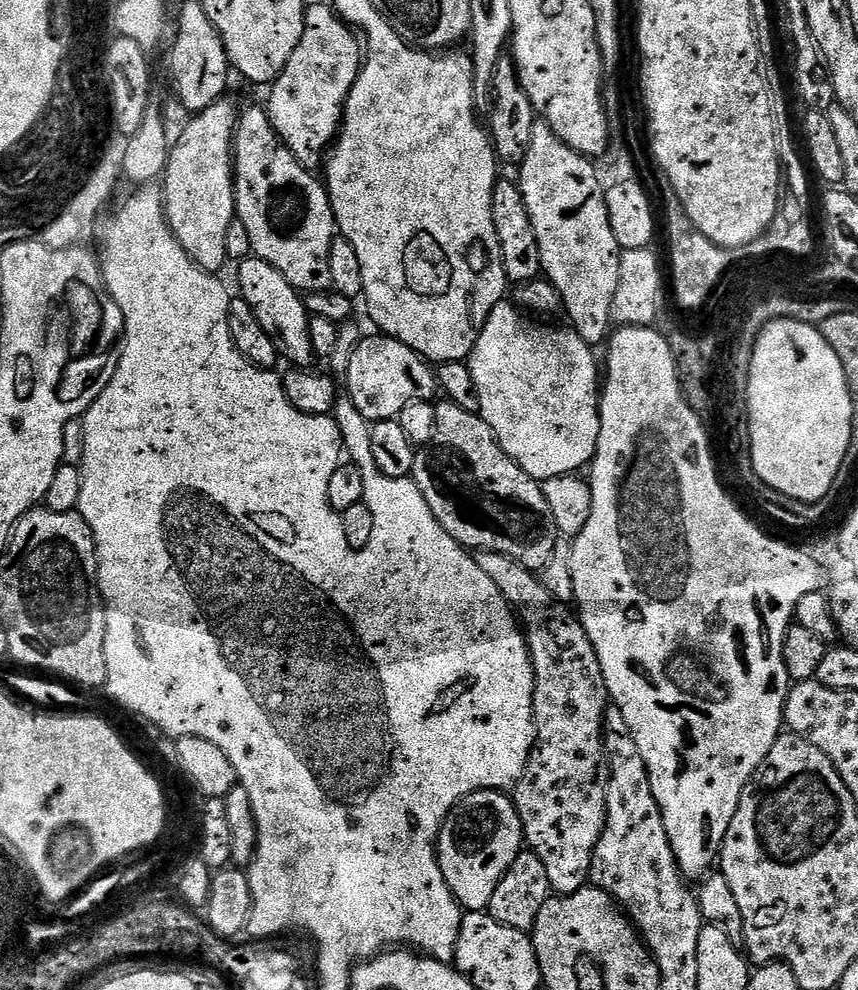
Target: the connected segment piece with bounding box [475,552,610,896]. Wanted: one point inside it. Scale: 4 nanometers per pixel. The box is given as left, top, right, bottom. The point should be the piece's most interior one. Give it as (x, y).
(562, 798)

